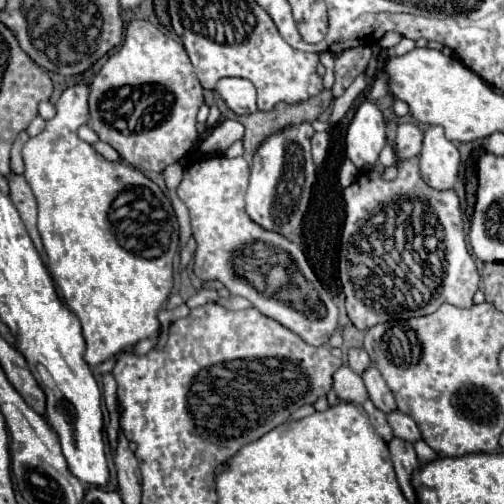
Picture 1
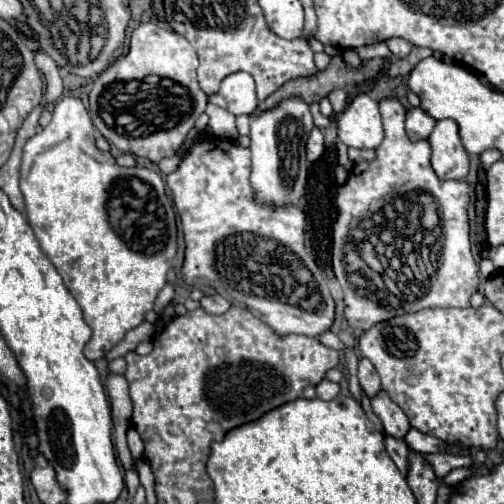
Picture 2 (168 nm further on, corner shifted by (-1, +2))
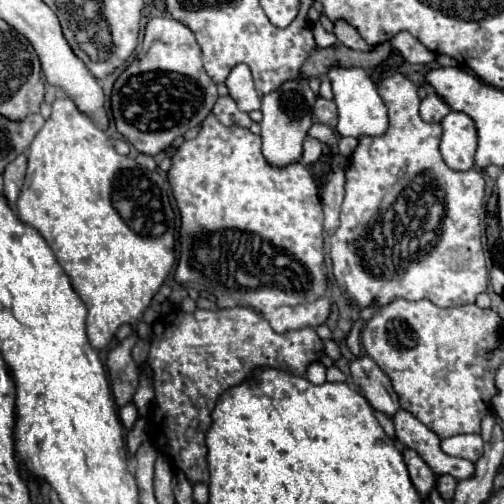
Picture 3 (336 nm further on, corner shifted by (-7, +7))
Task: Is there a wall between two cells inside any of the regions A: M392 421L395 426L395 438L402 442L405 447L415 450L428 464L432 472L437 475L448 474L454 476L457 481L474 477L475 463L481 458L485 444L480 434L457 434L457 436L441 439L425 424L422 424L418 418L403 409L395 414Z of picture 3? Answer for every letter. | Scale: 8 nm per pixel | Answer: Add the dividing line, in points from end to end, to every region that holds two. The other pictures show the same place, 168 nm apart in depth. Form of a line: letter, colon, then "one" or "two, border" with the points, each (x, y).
A: two, border (441, 439), (440, 446), (443, 451), (450, 455), (469, 459), (474, 463)

